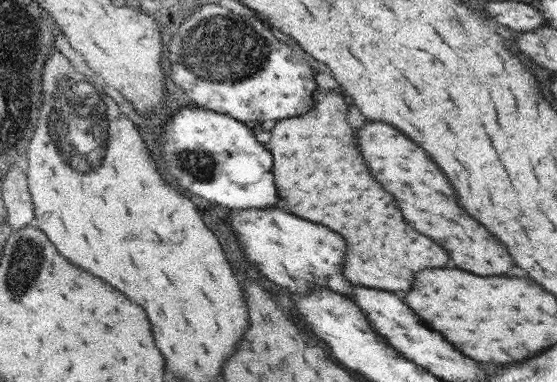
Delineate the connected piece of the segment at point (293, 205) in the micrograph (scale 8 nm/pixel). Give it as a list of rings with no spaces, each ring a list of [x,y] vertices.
[[[319,90],[315,92],[314,106],[305,115],[276,122],[271,129],[271,139],[266,143],[275,156],[275,184],[279,184],[279,192],[283,192],[289,212],[295,212],[295,216],[307,216],[307,220],[315,220],[315,224],[327,224],[327,228],[335,228],[335,232],[347,240],[347,264],[343,264],[347,280],[353,281],[356,286],[405,292],[411,288],[415,272],[425,268],[443,268],[452,260],[439,244],[405,224],[391,194],[373,180],[355,148],[353,128],[349,128],[343,120],[345,112],[345,98],[341,100],[341,96],[333,90],[325,90],[323,96],[323,90]]]

